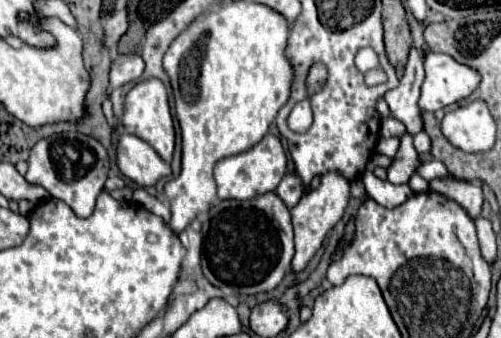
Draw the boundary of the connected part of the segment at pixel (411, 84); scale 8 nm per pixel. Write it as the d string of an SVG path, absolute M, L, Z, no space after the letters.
M415 48L411 50L409 62L407 62L407 68L405 68L405 74L403 74L399 86L385 94L391 116L395 120L403 122L407 132L411 132L411 134L417 134L423 130L421 110L417 108L419 86L421 86L421 80L425 78L425 72L421 68L421 56L423 56L423 50L415 50Z

